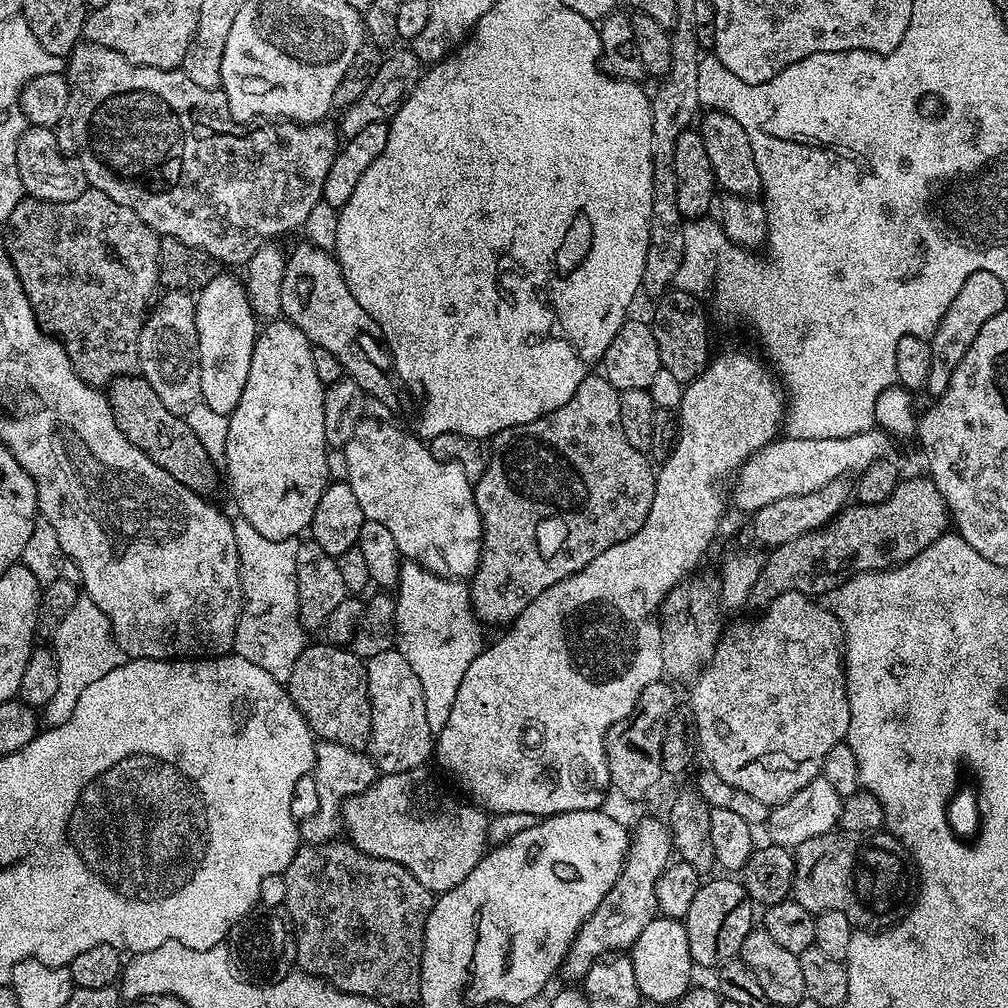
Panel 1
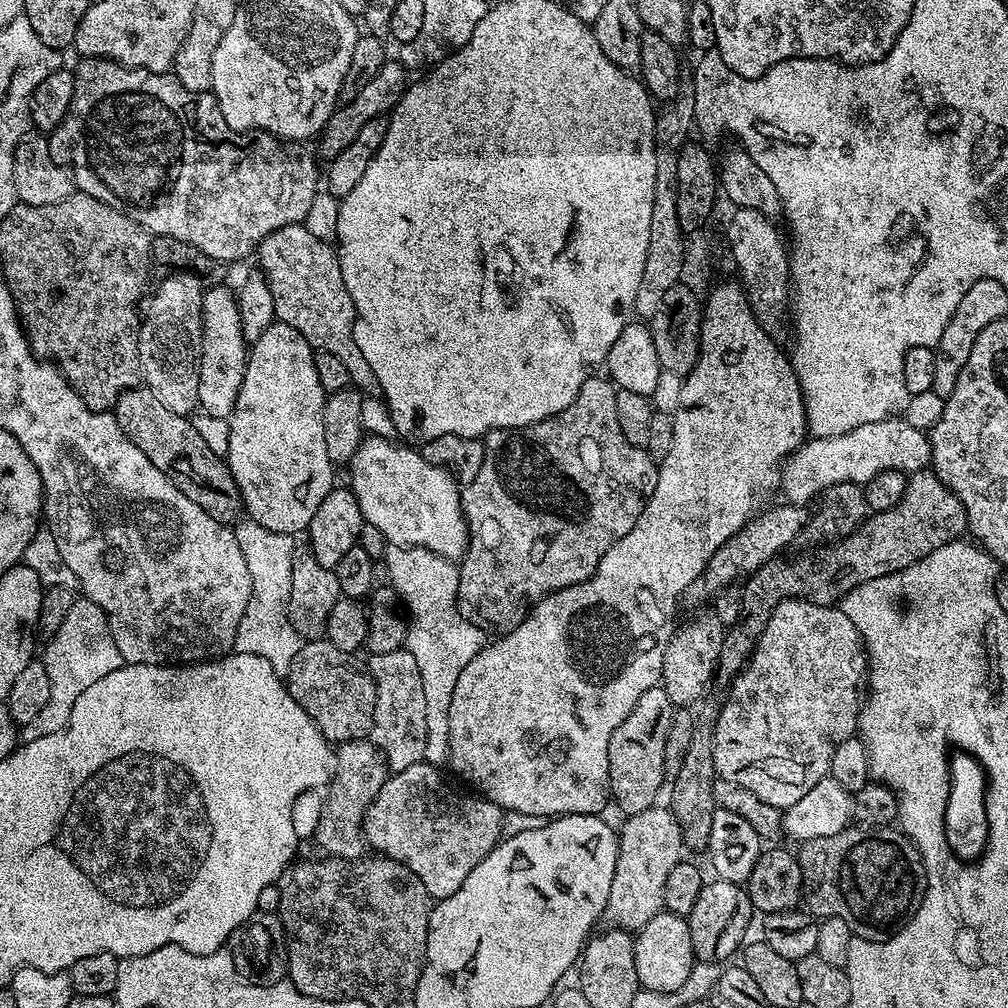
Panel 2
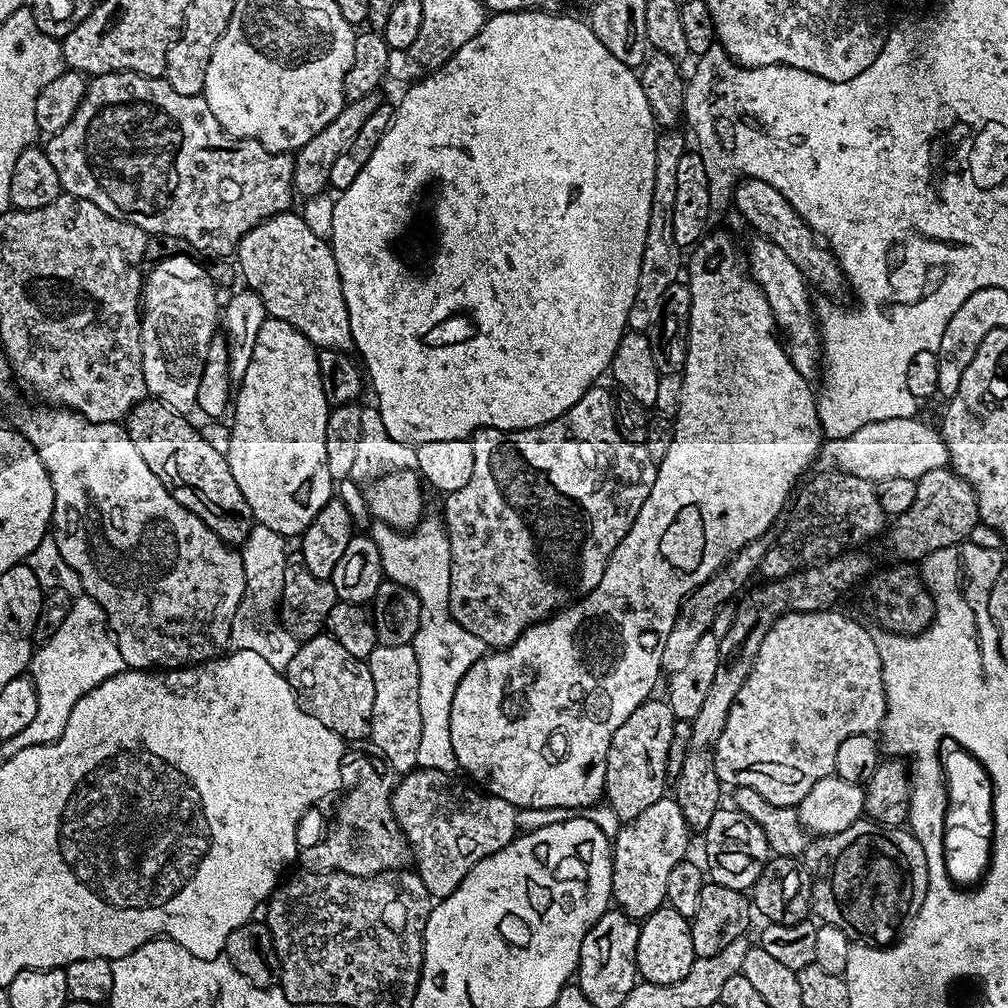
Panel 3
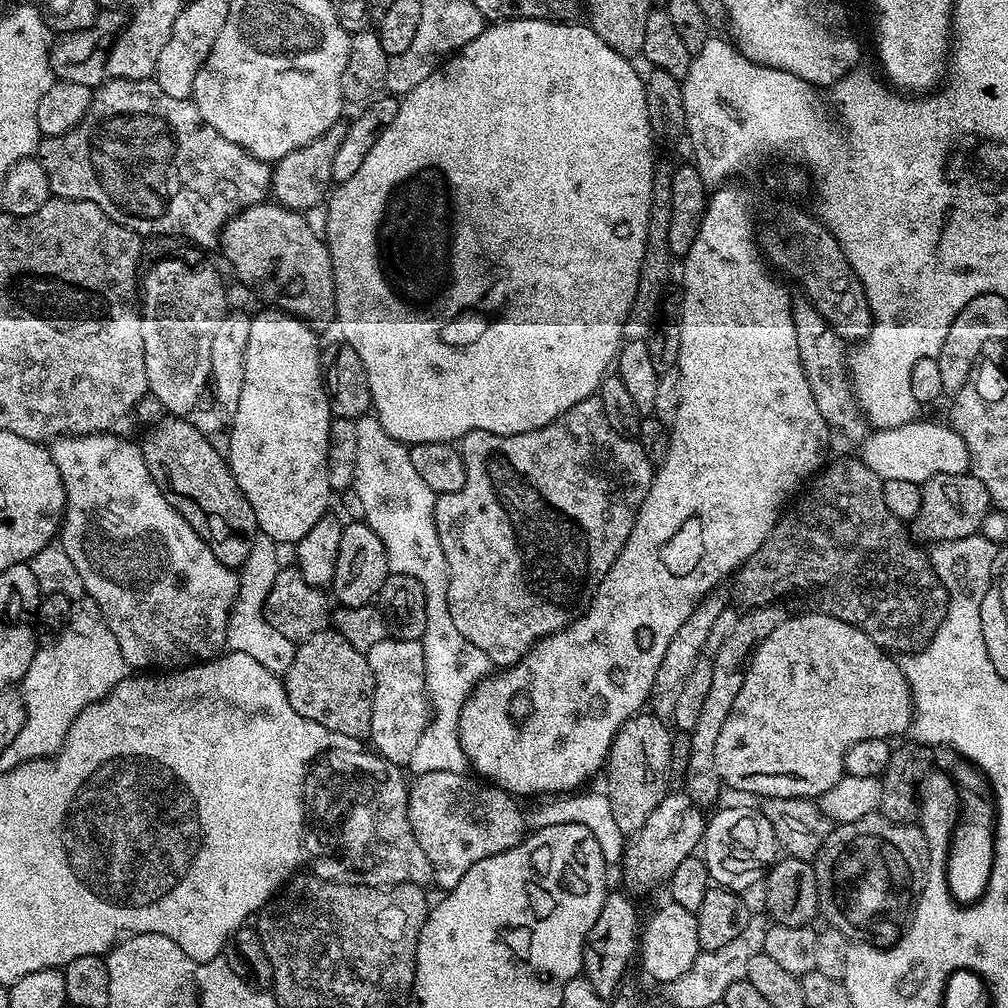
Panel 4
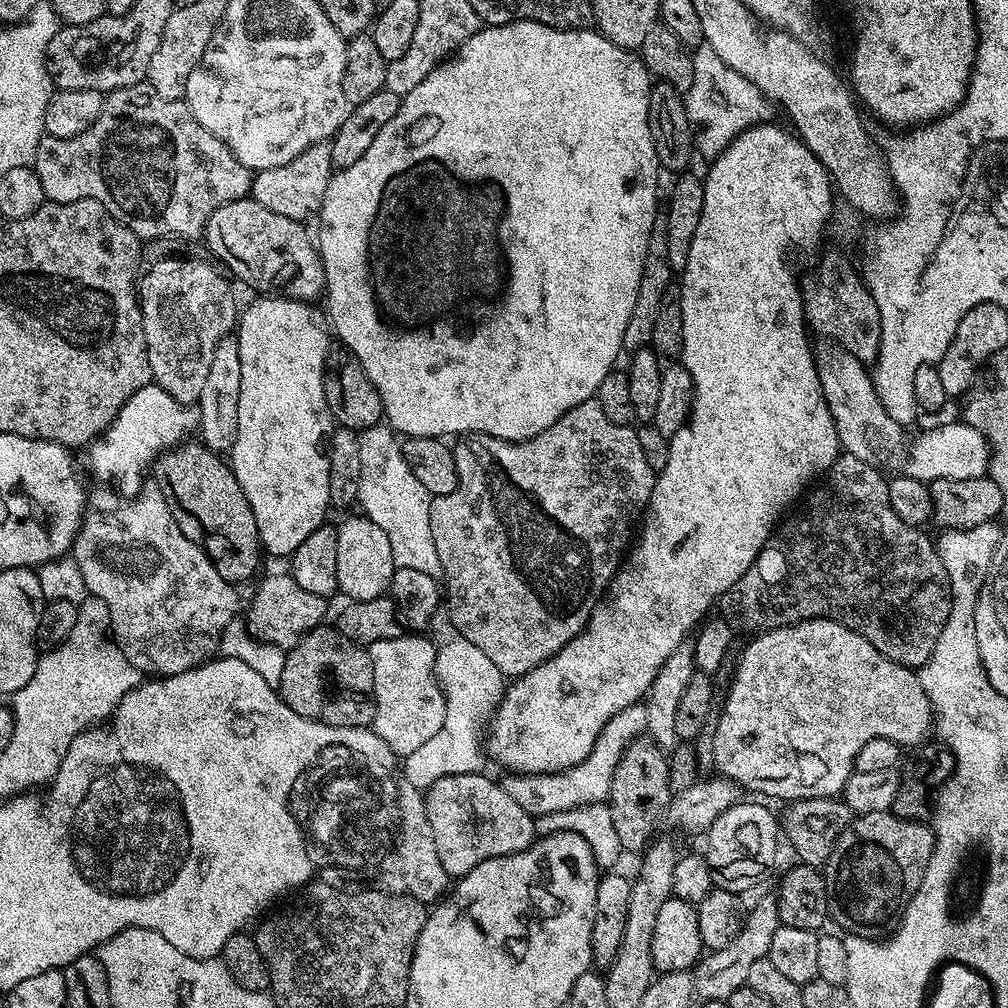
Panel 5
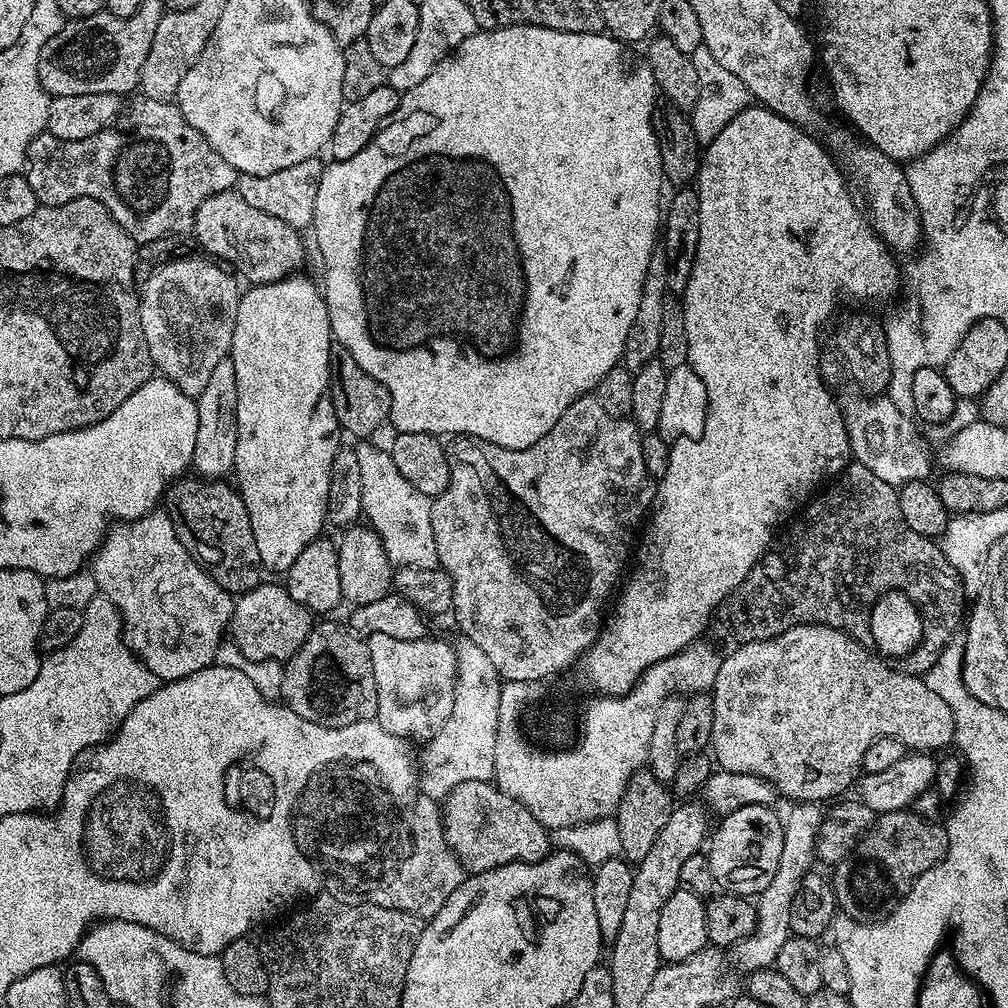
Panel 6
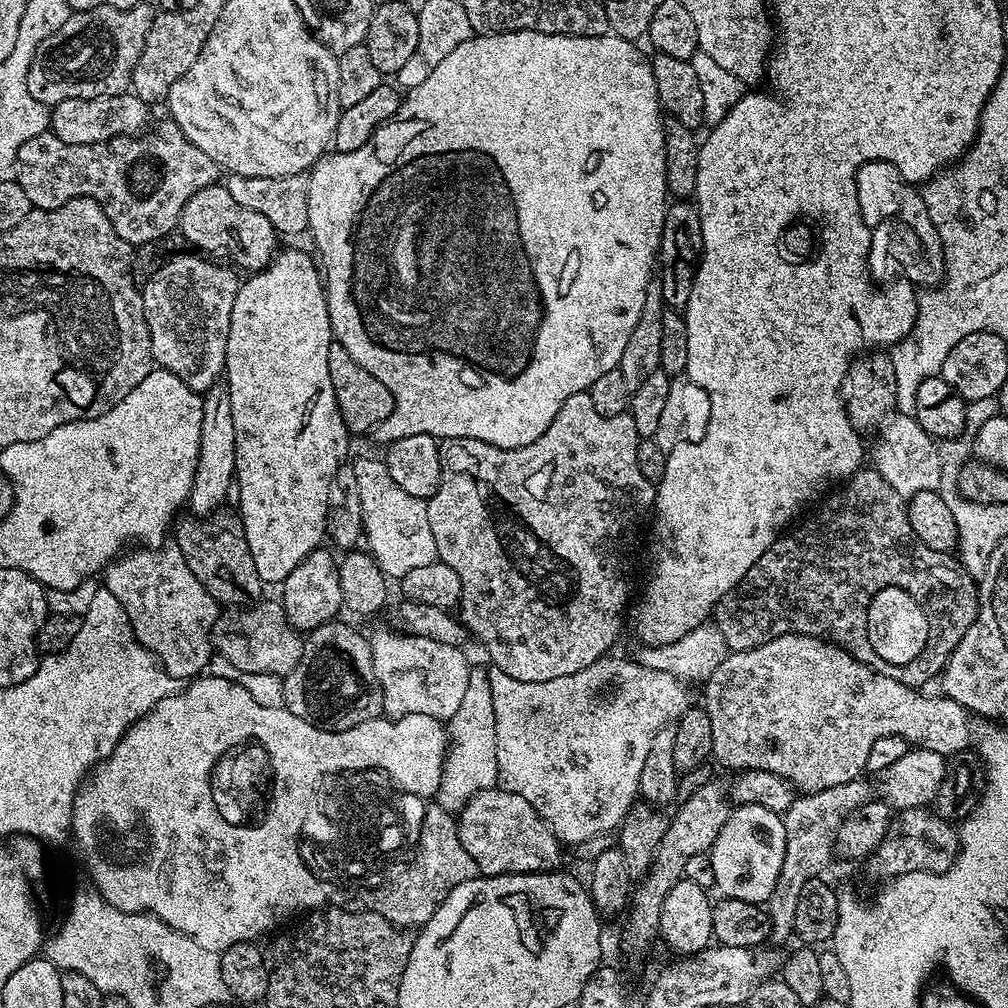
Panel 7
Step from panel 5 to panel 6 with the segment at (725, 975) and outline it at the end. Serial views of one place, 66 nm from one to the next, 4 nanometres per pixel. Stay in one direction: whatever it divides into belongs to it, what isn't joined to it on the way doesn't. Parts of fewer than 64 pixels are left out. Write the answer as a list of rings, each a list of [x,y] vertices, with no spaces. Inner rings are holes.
[[[800,802],[788,812],[788,820],[783,821],[782,858],[778,858],[778,870],[766,890],[762,890],[754,900],[756,906],[756,925],[746,938],[732,945],[731,959],[736,959],[735,967],[741,973],[756,972],[760,968],[771,968],[778,958],[778,950],[788,941],[792,931],[792,904],[796,901],[796,892],[805,874],[813,867],[816,860],[816,835],[820,829],[822,808],[816,802]]]

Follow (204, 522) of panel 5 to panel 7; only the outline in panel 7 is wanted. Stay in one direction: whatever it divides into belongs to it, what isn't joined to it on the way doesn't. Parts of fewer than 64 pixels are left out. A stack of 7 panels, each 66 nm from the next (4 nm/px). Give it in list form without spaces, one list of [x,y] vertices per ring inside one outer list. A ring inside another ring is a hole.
[[[217,510],[204,519],[177,519],[174,524],[174,542],[187,558],[198,582],[202,582],[213,598],[224,606],[244,606],[261,595],[262,582],[258,578],[258,570],[254,570],[254,558],[250,558],[250,546],[246,542],[239,515],[235,511],[224,511]]]

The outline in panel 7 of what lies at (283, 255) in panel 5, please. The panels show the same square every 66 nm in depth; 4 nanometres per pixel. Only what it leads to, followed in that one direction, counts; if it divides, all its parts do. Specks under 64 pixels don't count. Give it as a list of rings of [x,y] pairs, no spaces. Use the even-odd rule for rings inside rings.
[[[220,182],[198,190],[198,194],[194,194],[190,202],[186,202],[180,215],[178,230],[193,249],[204,254],[224,251],[233,260],[231,263],[237,269],[245,268],[245,273],[248,274],[262,271],[278,251],[278,245],[276,245],[278,233],[273,224],[263,214],[240,205],[231,196],[230,190]]]

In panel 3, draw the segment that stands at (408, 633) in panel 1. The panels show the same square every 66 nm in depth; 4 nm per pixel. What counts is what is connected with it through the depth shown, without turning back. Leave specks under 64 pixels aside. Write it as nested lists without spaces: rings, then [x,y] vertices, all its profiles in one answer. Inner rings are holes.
[[[429,518],[421,519],[414,530],[391,528],[388,524],[373,523],[370,529],[372,541],[378,546],[378,554],[382,554],[382,570],[385,577],[410,590],[420,603],[420,625],[418,634],[414,634],[411,645],[418,658],[418,707],[422,710],[422,742],[418,742],[418,762],[416,768],[426,770],[442,770],[449,774],[457,771],[454,758],[454,746],[450,742],[450,702],[454,702],[454,690],[458,690],[458,682],[462,682],[462,674],[474,666],[486,654],[486,645],[482,638],[474,638],[470,630],[462,630],[452,617],[450,610],[450,542],[448,533],[439,523]]]

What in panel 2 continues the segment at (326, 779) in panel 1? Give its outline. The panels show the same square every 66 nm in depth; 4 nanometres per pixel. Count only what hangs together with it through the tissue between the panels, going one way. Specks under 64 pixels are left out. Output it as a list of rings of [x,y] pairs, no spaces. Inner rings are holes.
[[[371,739],[349,740],[334,752],[334,771],[327,785],[328,801],[320,808],[312,836],[321,857],[337,860],[358,860],[365,855],[366,841],[362,831],[364,811],[374,802],[390,775],[388,764]]]

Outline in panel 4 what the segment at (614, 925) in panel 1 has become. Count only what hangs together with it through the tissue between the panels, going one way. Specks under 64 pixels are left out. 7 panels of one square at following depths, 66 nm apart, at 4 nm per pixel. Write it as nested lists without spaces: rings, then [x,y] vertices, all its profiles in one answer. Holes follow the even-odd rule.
[[[669,791],[668,795],[654,806],[654,814],[646,818],[646,826],[638,830],[624,846],[623,887],[629,893],[648,892],[651,888],[667,885],[674,869],[683,862],[687,856],[693,855],[701,847],[706,827],[706,812],[700,805],[689,798],[688,793]]]

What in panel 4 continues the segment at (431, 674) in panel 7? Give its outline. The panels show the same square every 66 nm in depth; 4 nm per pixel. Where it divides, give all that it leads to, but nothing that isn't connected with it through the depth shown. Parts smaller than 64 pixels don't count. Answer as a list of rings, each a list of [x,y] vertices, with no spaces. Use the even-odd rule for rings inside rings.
[[[389,638],[370,646],[366,655],[374,674],[371,747],[391,765],[407,765],[410,754],[414,754],[414,746],[418,746],[418,738],[422,738],[430,719],[424,645],[419,640]]]

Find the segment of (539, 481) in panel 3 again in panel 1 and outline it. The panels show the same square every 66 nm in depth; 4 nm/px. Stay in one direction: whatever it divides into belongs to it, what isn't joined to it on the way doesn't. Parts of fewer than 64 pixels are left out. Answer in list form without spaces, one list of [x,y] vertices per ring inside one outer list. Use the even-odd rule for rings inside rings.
[[[593,374],[574,390],[574,398],[566,402],[566,406],[558,406],[550,414],[538,418],[529,424],[507,428],[491,437],[490,455],[486,470],[475,481],[476,505],[480,511],[480,517],[484,523],[484,538],[480,545],[480,564],[470,577],[470,591],[472,593],[472,611],[476,614],[476,619],[481,625],[501,624],[507,626],[542,594],[542,590],[550,590],[554,582],[562,582],[562,578],[570,578],[570,574],[580,572],[602,550],[610,550],[610,546],[621,544],[630,534],[634,534],[646,522],[646,514],[650,514],[650,506],[654,502],[654,490],[656,489],[656,472],[650,463],[649,457],[643,452],[639,452],[634,446],[630,446],[630,438],[622,430],[622,410],[620,409],[620,389],[611,384],[602,374]]]

